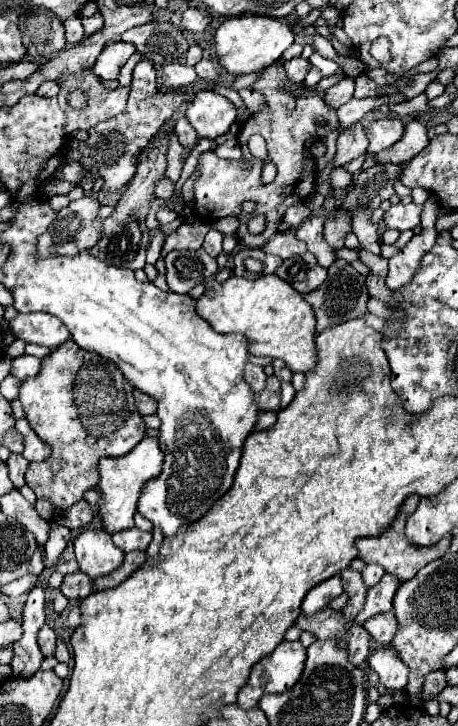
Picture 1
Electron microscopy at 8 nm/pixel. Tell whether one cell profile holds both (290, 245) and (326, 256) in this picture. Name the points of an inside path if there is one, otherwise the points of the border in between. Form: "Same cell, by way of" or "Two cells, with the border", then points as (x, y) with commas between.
Two cells, with the border (293, 231), (295, 233), (295, 236), (297, 237), (297, 240), (300, 240), (301, 242), (304, 242), (306, 244), (308, 251)

